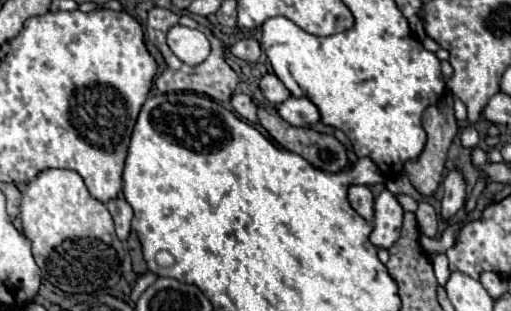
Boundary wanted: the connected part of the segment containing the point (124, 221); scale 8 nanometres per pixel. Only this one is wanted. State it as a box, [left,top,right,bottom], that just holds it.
[106,199,132,241]

